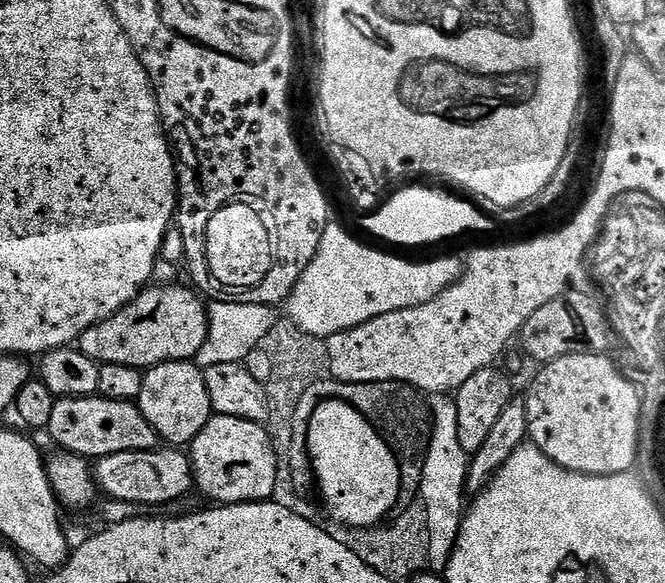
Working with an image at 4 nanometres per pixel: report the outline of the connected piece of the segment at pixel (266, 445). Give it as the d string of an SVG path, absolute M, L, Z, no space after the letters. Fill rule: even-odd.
M213 415L190 445L195 487L217 505L254 504L272 500L275 490L274 447L264 424Z

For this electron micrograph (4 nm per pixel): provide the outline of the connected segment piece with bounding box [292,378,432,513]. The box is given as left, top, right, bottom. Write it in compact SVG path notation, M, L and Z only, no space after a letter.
M323 378L307 387L306 392L297 400L300 412L294 410L292 420L296 428L304 428L304 420L310 422L314 410L318 410L318 406L327 400L341 400L354 406L354 410L358 410L358 414L362 414L366 422L374 426L374 430L384 439L386 446L390 446L400 467L400 493L395 511L399 513L410 510L412 504L417 503L420 494L419 484L422 482L423 463L426 462L427 446L431 438L432 412L429 401L417 389L397 380L355 384Z

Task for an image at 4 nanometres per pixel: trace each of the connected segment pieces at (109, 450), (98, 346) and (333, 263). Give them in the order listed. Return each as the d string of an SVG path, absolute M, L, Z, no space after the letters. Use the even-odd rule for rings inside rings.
M95 394L84 397L61 396L55 401L46 429L57 449L85 458L99 458L123 452L149 452L157 447L156 431L146 422L139 407L133 402L107 400Z
M172 284L165 288L145 288L110 319L83 332L78 349L98 365L117 364L141 370L175 360L195 361L198 350L202 350L202 342L206 342L208 309L205 301L191 287L188 288L175 288Z
M332 222L322 234L318 254L314 254L310 266L306 266L302 278L298 278L287 298L286 316L305 334L327 338L362 322L370 322L370 318L430 302L449 288L461 271L462 268L456 265L456 254L448 254L440 263L419 267L385 259L357 247L345 225Z

